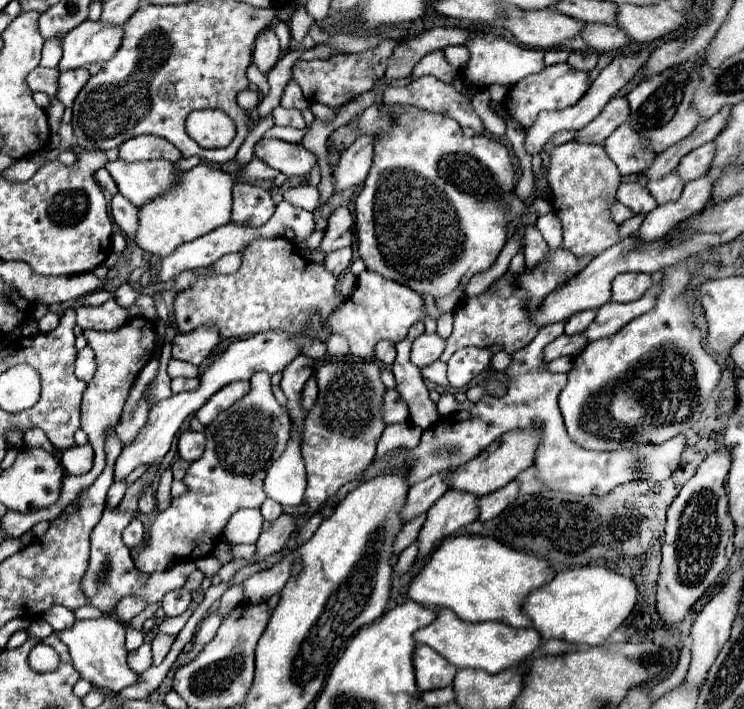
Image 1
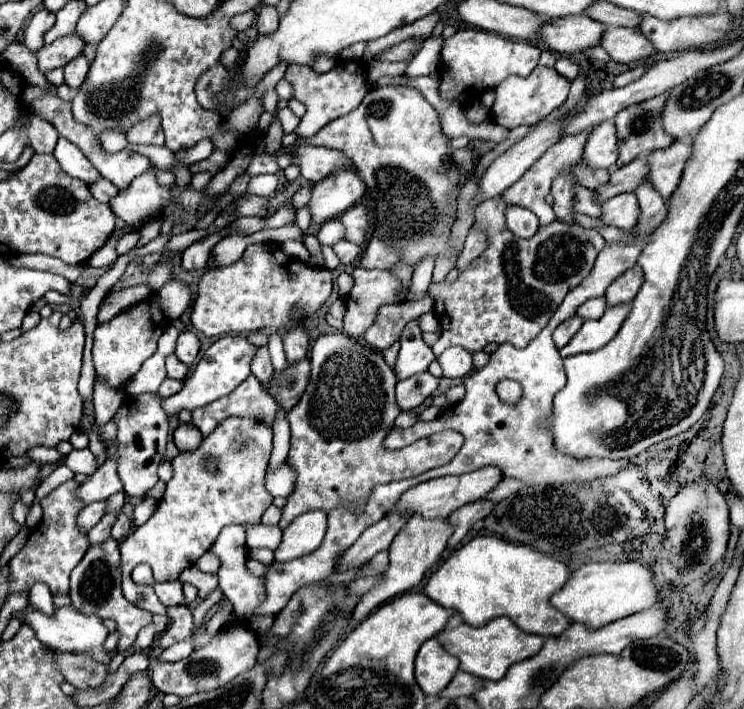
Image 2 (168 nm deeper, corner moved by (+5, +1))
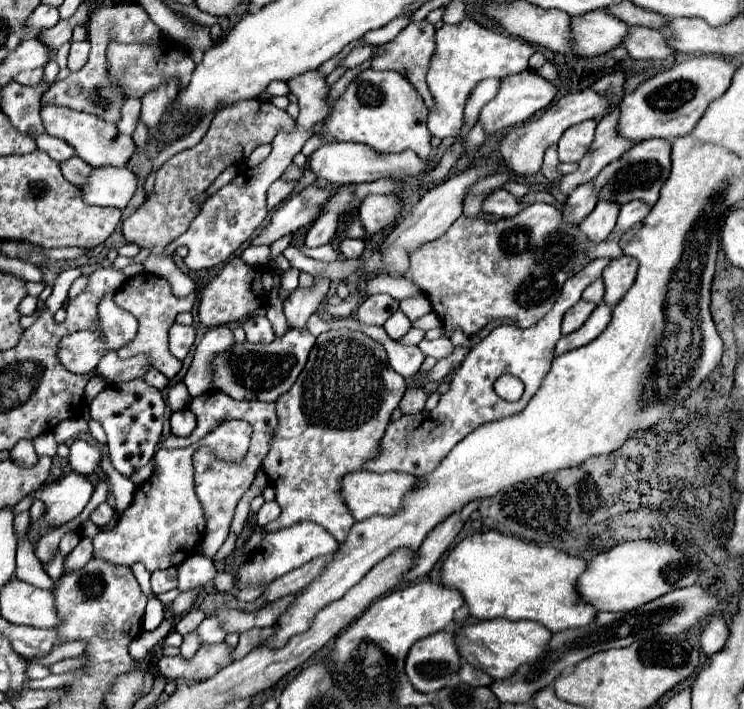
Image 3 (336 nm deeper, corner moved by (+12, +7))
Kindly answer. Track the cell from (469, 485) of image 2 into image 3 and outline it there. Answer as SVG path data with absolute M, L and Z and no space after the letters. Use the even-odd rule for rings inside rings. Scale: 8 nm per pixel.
M352 472L346 474L340 480L340 492L342 498L348 506L348 510L352 512L354 520L366 520L374 514L384 514L384 516L392 516L402 508L402 498L404 494L416 486L416 476L410 474L396 474L396 472L388 472L388 474L374 474L374 472Z

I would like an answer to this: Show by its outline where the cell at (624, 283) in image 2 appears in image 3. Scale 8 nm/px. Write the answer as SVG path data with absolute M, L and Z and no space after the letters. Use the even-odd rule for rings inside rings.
M630 256L610 260L608 268L604 268L604 272L602 272L602 278L604 278L604 284L606 284L604 302L608 306L614 306L614 304L620 302L620 298L634 284L636 272L638 272L638 262Z

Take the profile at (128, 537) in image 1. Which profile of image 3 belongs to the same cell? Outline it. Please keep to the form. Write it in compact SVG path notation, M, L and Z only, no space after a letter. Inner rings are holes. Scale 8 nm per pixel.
M104 502L104 504L100 504L90 516L88 516L96 526L106 526L108 522L112 522L112 518L114 518L114 508L108 504L108 502Z

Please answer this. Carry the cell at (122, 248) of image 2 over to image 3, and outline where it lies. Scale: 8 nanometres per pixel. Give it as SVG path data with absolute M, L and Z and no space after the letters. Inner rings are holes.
M258 99L240 101L230 108L220 110L214 116L210 130L206 132L200 144L172 156L156 172L154 194L122 226L128 242L134 242L142 248L150 248L150 256L146 258L146 270L162 278L168 278L176 294L192 292L194 282L190 284L188 276L186 276L186 284L182 284L182 278L178 282L172 282L172 258L162 256L166 246L172 240L176 240L180 234L184 234L190 222L200 212L200 208L192 204L192 198L196 194L202 194L228 166L246 160L256 146L270 144L276 132L292 132L292 128L296 128L296 122L284 110L276 108L269 101Z

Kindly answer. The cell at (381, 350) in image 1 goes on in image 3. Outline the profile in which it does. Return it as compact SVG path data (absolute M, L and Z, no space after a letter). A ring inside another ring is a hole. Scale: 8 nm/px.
M374 294L370 298L366 298L358 310L356 310L356 318L364 324L370 326L384 326L384 322L398 310L398 300L394 300L388 294Z

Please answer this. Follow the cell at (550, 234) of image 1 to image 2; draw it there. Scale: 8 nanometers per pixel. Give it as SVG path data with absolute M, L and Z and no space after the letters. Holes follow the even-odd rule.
M585 130L583 134L569 134L569 136L563 136L557 144L553 144L525 174L523 178L519 178L515 182L515 186L509 186L505 192L503 192L503 200L509 202L509 204L517 204L517 206L523 206L523 208L529 208L531 212L537 214L539 218L539 226L547 226L555 220L555 212L551 206L545 204L545 196L549 194L549 188L551 188L551 182L553 178L559 174L559 172L567 172L573 164L579 162L579 158L583 156L583 146L587 142L587 134L591 134L591 130Z

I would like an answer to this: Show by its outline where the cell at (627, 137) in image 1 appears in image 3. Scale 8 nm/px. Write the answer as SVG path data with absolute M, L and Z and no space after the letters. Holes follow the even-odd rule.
M586 120L578 126L568 128L568 132L564 132L564 136L558 142L560 162L578 162L584 156L584 152L588 150L588 146L592 144L594 130L596 130L594 120Z

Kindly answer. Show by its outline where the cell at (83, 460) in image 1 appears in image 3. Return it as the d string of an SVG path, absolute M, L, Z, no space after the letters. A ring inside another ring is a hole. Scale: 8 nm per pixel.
M74 440L74 444L70 446L70 466L74 472L80 472L82 476L90 476L98 470L100 466L100 450L84 440Z

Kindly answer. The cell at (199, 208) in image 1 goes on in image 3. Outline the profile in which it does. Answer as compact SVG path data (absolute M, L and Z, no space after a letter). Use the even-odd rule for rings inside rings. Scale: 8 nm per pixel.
M92 168L88 182L80 186L88 204L126 208L136 190L136 176L128 168Z

